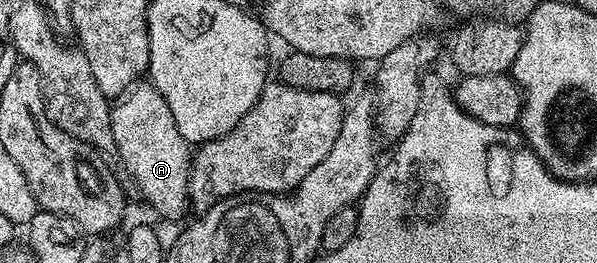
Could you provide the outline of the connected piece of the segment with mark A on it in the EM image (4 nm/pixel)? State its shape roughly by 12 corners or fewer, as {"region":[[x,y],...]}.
{"region":[[150,85],[111,107],[114,154],[167,219],[189,208],[193,147]]}

